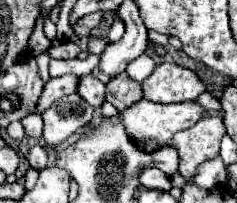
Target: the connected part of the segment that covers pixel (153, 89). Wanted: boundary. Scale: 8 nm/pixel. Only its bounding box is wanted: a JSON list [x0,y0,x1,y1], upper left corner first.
[142,62,206,104]

